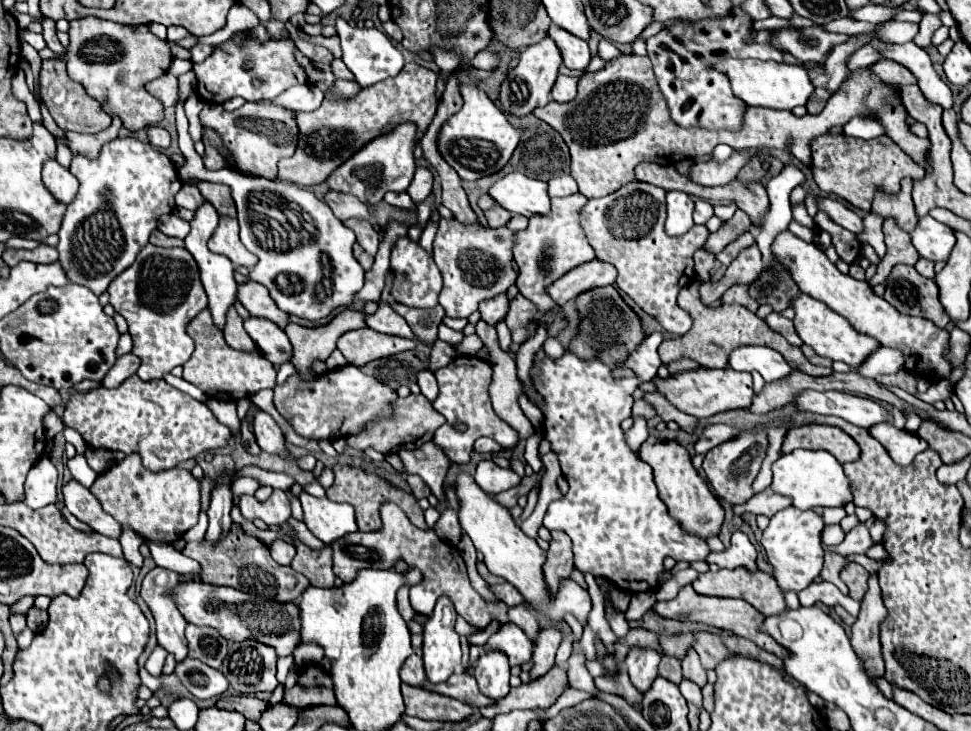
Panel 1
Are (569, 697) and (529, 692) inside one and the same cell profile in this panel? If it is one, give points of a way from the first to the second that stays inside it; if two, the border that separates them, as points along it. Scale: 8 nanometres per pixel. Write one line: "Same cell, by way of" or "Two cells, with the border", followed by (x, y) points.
Two cells, with the border (541, 711), (549, 710), (555, 704), (555, 701), (557, 701), (557, 699), (561, 696), (561, 693), (565, 691), (565, 687), (567, 686)

